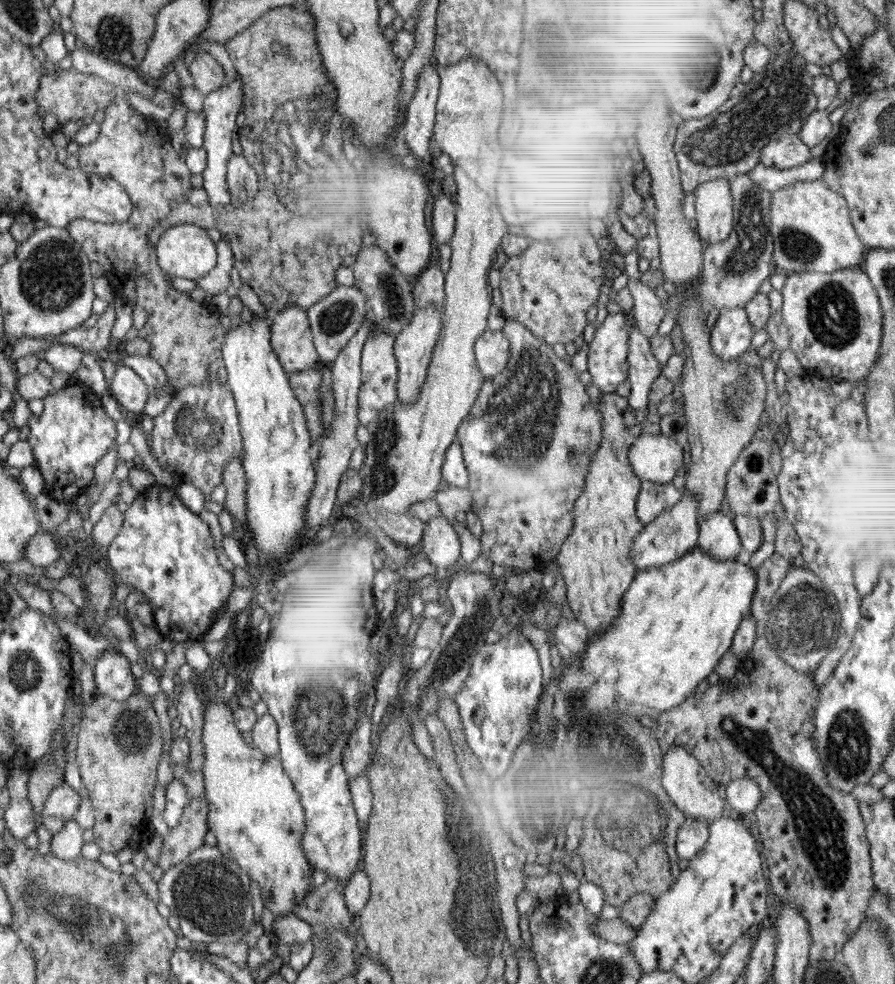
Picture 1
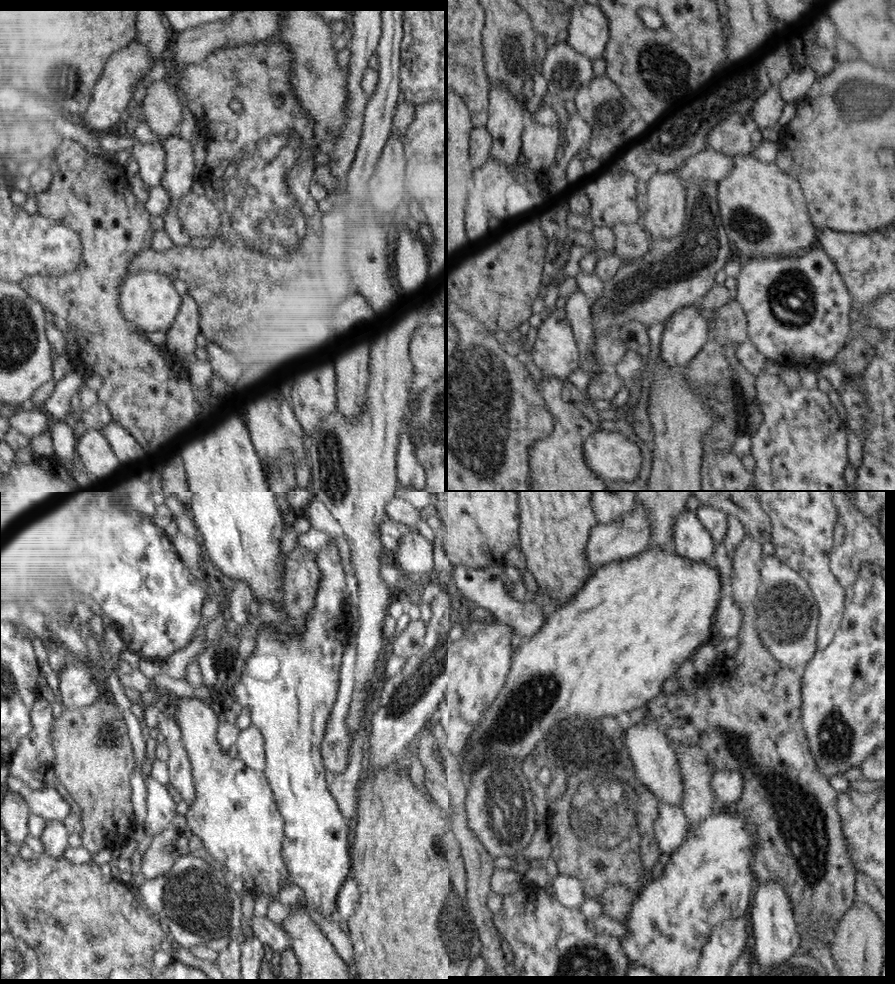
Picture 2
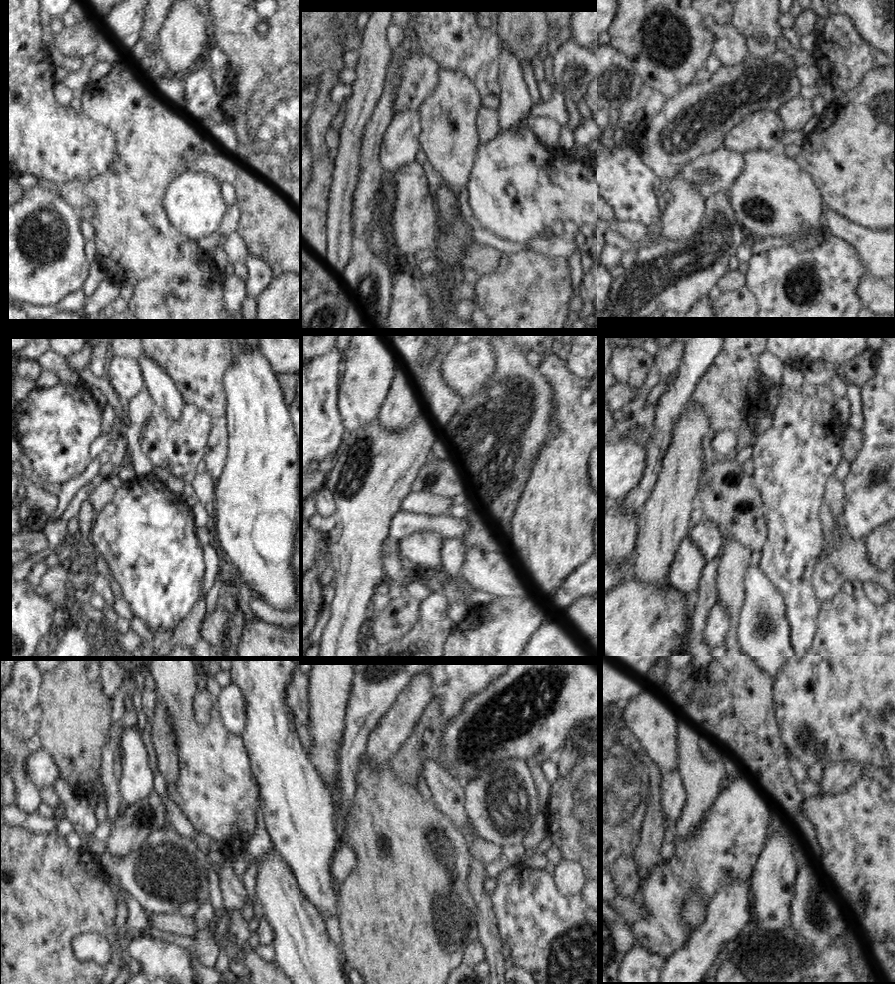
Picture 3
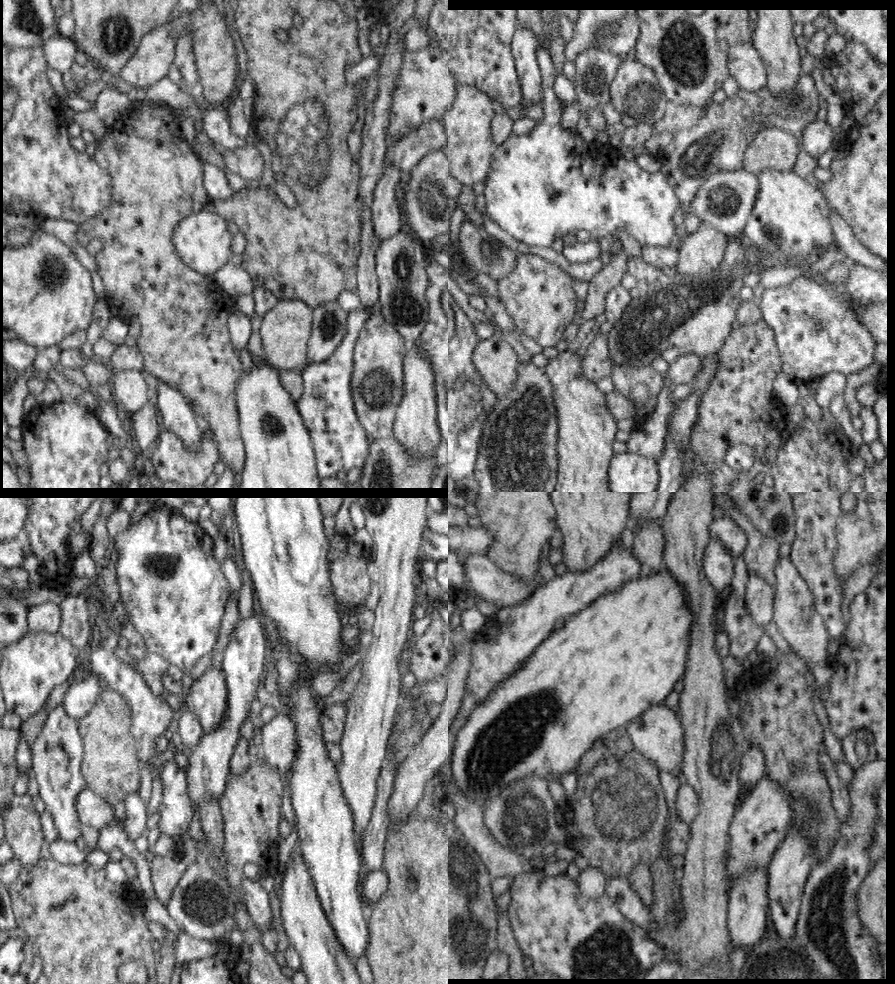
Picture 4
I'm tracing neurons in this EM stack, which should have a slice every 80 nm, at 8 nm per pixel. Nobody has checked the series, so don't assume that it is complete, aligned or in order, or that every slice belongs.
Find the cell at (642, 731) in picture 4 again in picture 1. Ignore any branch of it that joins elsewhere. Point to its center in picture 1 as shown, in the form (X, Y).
(685, 779)

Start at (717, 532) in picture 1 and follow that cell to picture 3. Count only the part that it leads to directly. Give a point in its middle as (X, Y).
(687, 568)

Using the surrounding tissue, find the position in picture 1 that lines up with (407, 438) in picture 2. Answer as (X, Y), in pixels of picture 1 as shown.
(460, 434)

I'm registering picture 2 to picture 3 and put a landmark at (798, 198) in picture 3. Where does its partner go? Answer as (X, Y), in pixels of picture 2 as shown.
(781, 203)

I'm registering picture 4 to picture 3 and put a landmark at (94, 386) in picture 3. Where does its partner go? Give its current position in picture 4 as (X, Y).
(100, 399)

